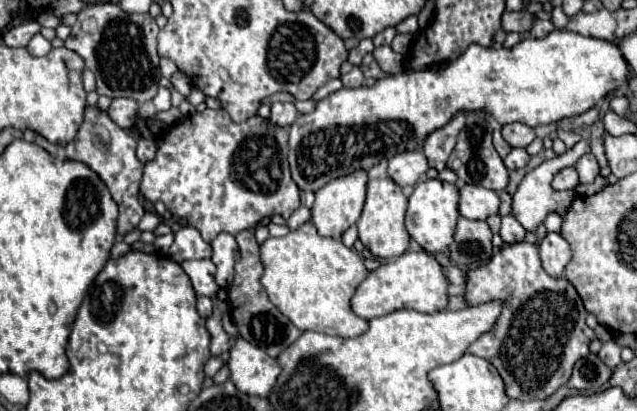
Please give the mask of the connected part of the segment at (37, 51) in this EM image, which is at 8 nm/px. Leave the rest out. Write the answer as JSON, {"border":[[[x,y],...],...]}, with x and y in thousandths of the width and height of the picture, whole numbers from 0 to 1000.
{"border":[[[57,80],[50,95],[47,95],[47,105],[44,105],[44,114],[41,114],[53,139],[66,139],[66,134],[72,134],[78,119],[82,119],[82,109],[78,109],[78,100],[72,100],[63,80]]]}

